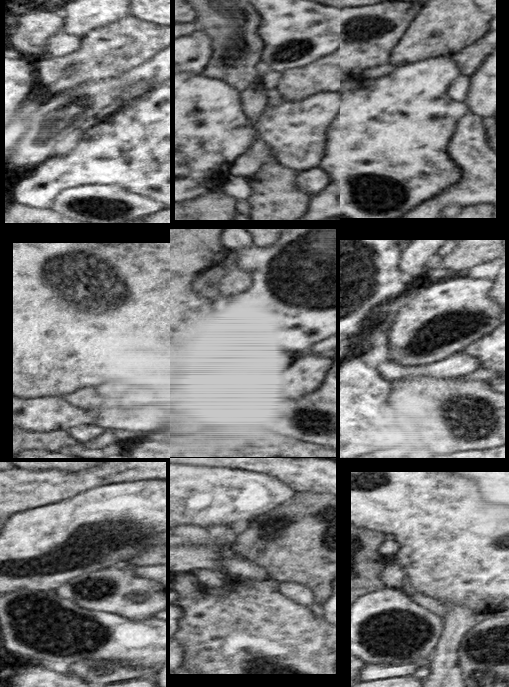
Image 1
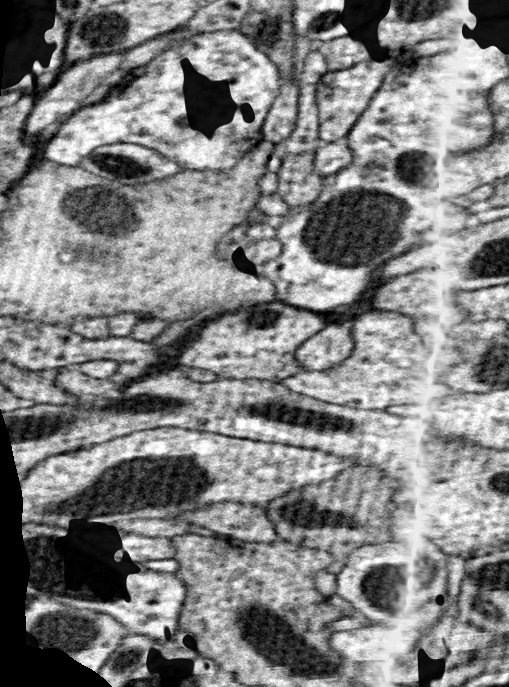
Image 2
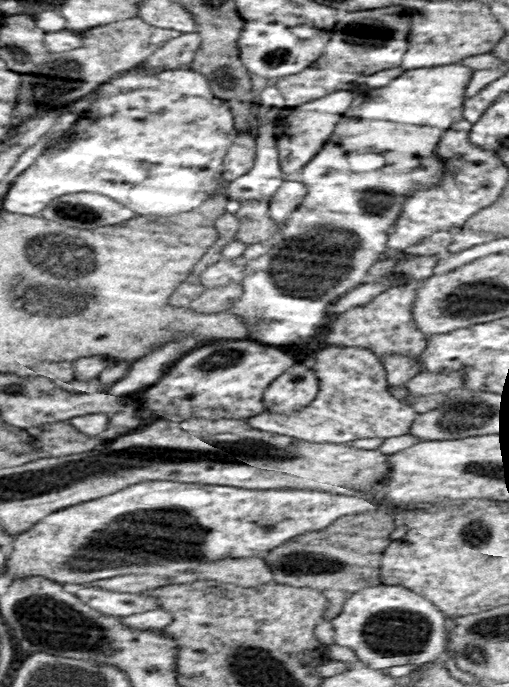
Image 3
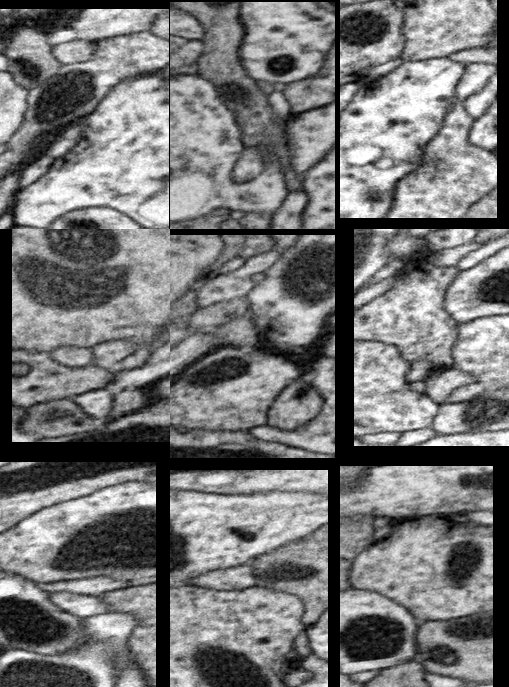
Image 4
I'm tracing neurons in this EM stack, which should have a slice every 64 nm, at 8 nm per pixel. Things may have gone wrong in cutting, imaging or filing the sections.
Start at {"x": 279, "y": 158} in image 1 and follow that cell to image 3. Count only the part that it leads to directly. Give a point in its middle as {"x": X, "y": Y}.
{"x": 300, "y": 132}

